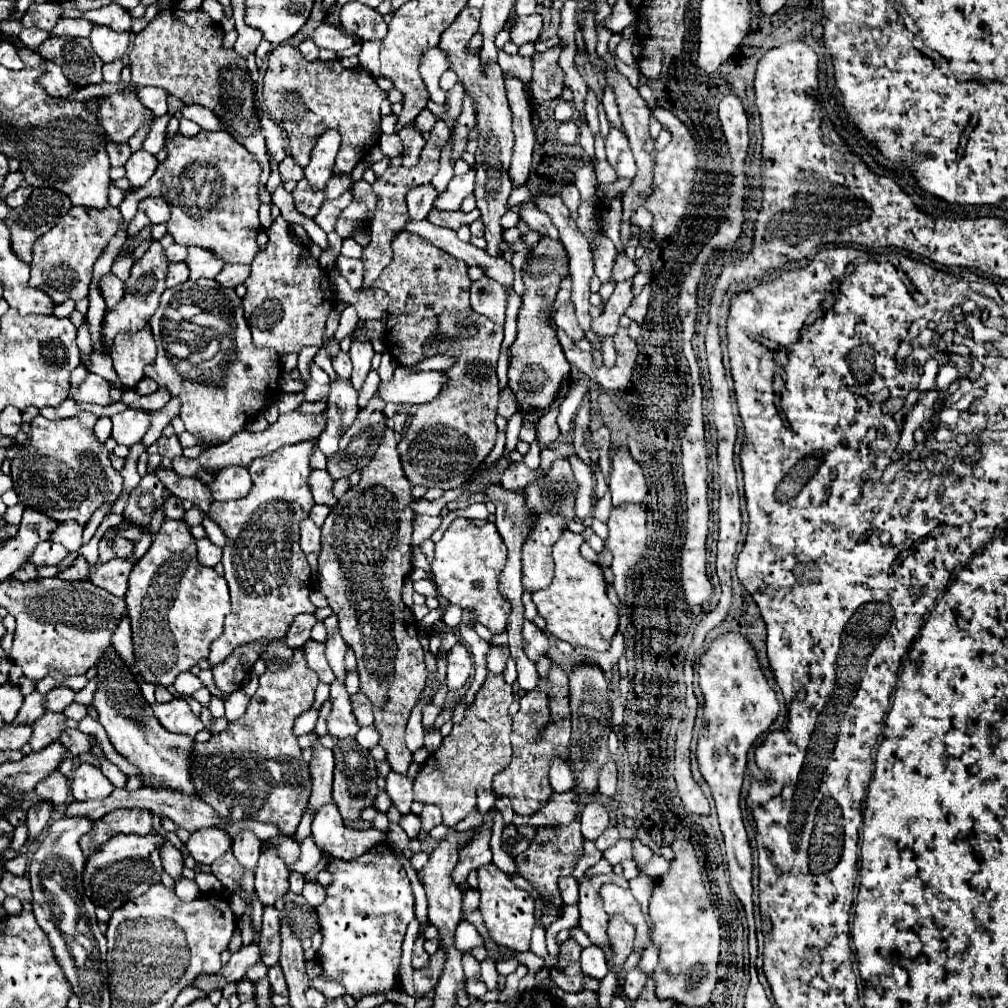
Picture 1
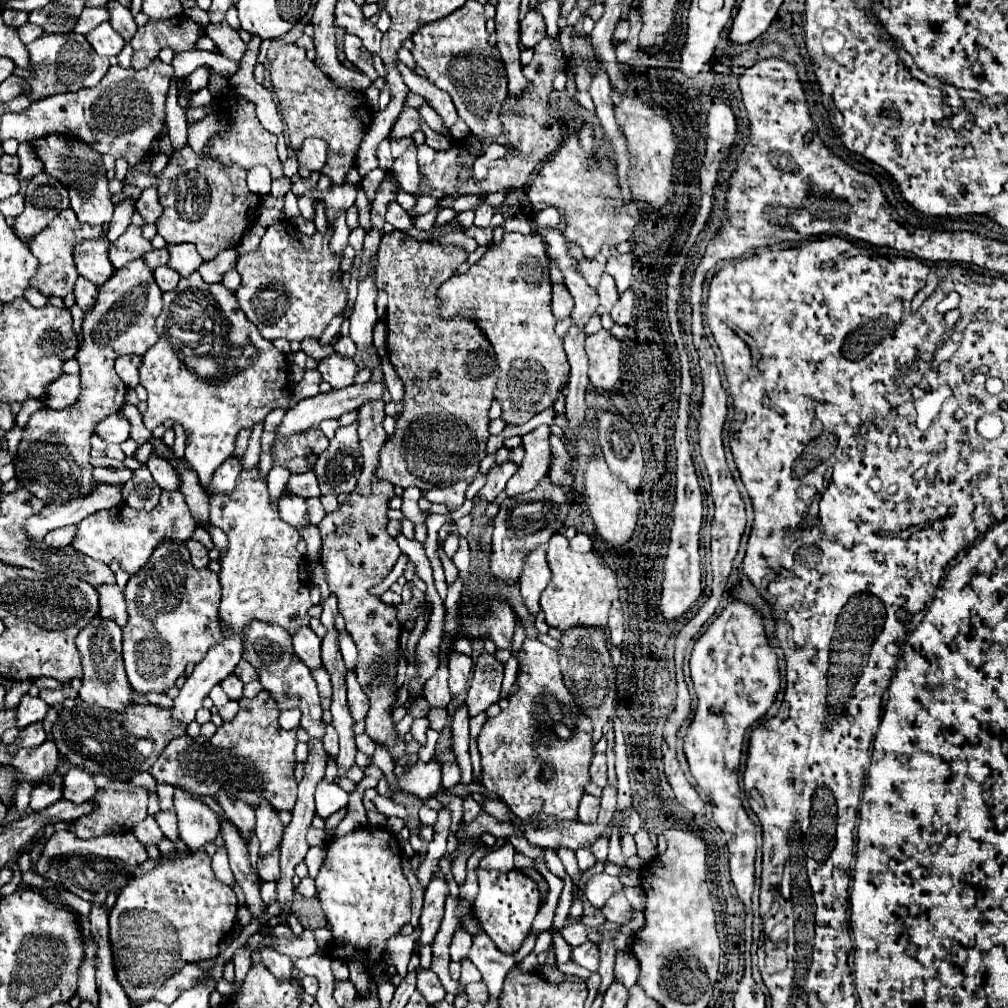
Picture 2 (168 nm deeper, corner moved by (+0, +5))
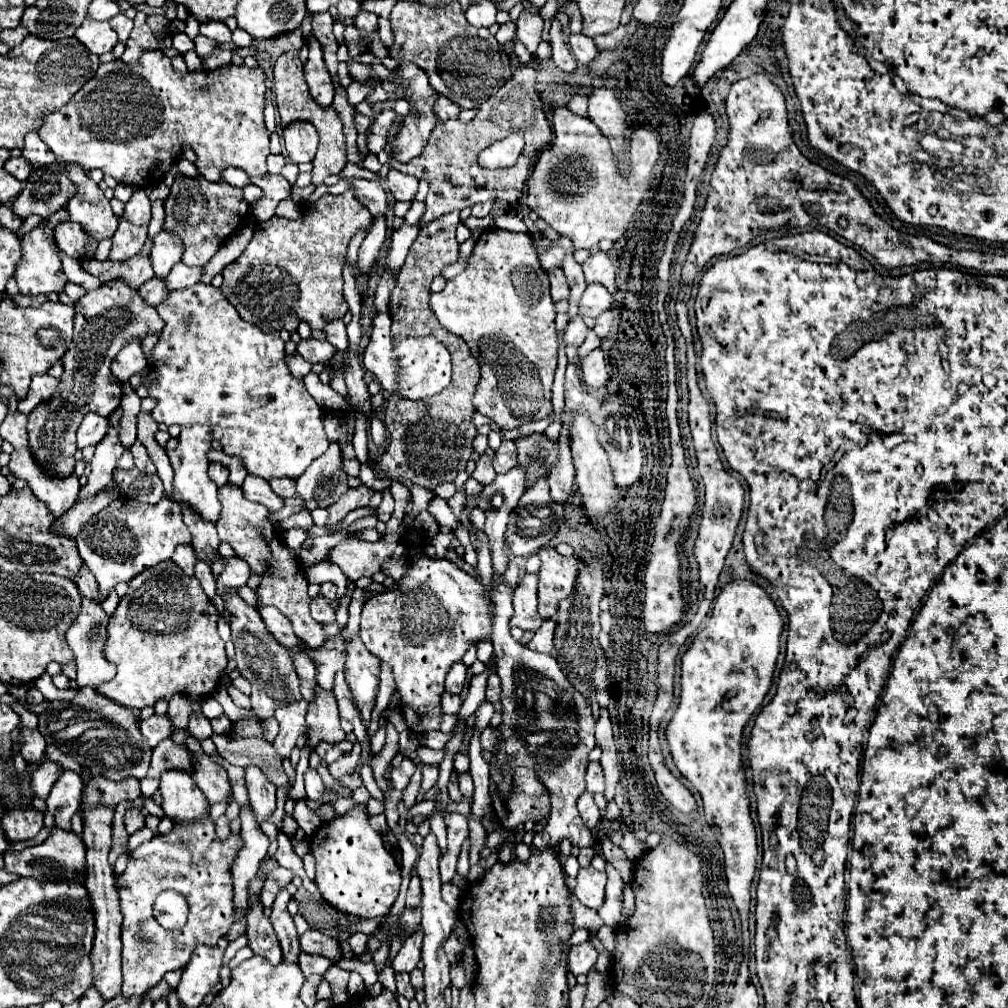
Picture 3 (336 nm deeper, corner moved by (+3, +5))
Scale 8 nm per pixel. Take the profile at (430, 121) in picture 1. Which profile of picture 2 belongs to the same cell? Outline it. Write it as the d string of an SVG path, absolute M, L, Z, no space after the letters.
M402 109L398 121L394 123L392 131L390 131L390 139L402 139L402 137L410 137L414 131L418 131L418 119L420 119L420 113L418 109Z

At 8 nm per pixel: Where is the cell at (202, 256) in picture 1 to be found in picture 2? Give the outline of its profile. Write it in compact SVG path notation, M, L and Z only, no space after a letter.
M180 243L180 245L168 245L168 267L180 273L180 277L188 277L198 269L202 263L202 257L198 257L198 251L190 243Z

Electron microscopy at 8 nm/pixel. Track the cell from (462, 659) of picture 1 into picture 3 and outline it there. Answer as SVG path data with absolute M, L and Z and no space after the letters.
M457 661L451 671L447 673L447 681L445 681L445 691L447 693L463 693L465 687L465 679L467 679L467 667L463 661Z

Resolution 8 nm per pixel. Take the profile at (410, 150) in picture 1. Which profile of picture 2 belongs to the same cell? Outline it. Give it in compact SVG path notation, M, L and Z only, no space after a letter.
M416 145L406 149L406 153L394 161L392 167L402 191L416 195L420 187L420 173L418 173L418 163L416 163Z

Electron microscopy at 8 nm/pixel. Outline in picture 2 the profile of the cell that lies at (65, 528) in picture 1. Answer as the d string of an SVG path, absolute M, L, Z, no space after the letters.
M162 491L160 503L152 511L138 511L130 507L114 507L114 509L100 509L90 517L78 523L78 535L74 537L72 545L80 553L110 565L116 561L120 569L128 575L138 573L138 569L150 559L154 549L164 541L188 541L196 529L186 503L178 491Z

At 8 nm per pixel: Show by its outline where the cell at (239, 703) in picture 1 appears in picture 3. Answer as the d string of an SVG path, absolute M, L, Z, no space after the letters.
M227 715L213 719L211 725L213 725L213 733L219 733L219 735L227 735L227 731L231 731L231 721Z

